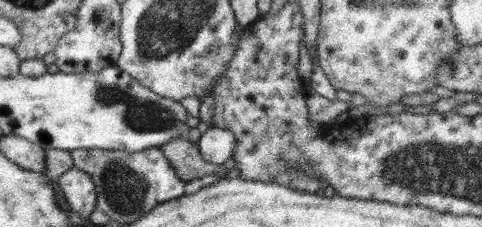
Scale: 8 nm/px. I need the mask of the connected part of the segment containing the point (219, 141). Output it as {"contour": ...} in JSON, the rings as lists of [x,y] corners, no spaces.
{"contour":[[[210,127],[198,140],[201,157],[211,164],[225,165],[231,162],[236,139],[231,130]]]}

